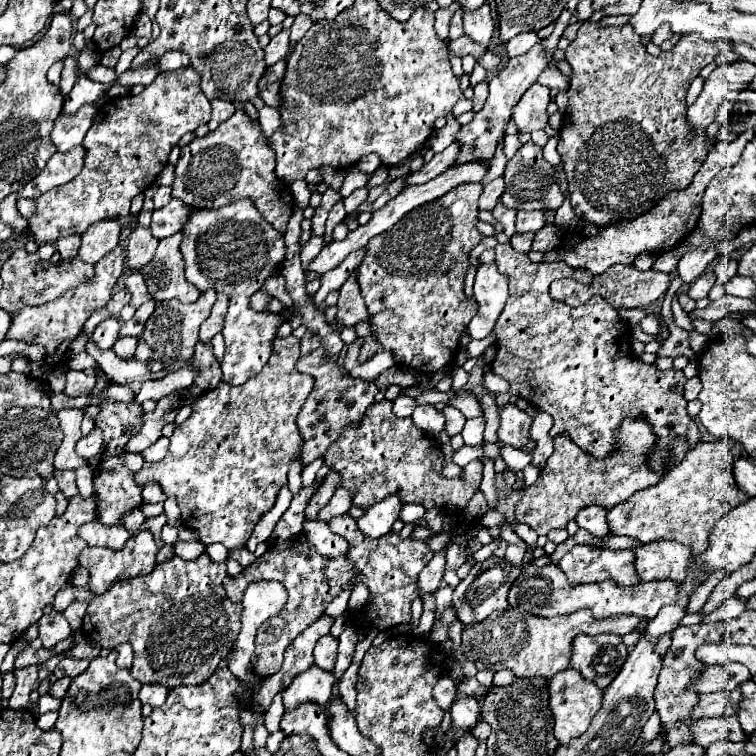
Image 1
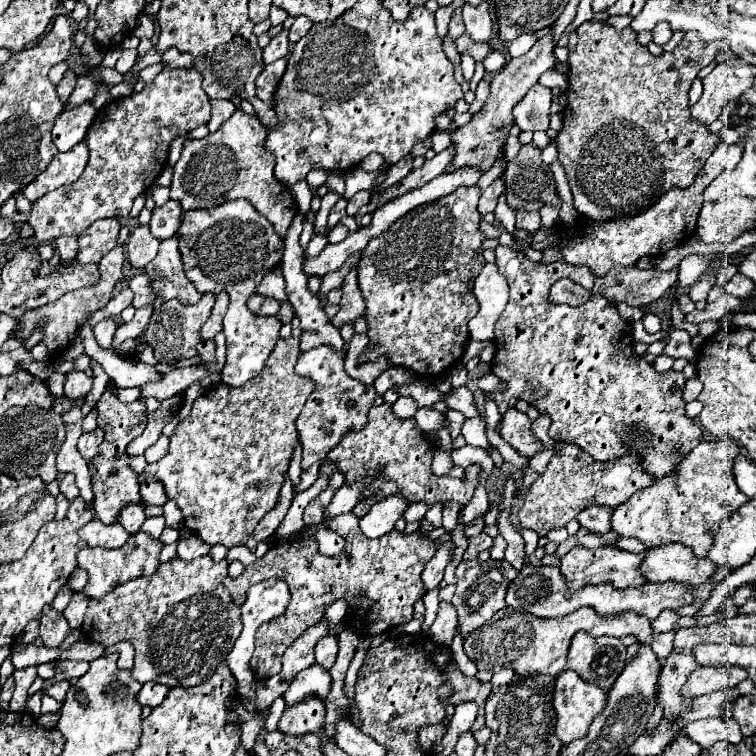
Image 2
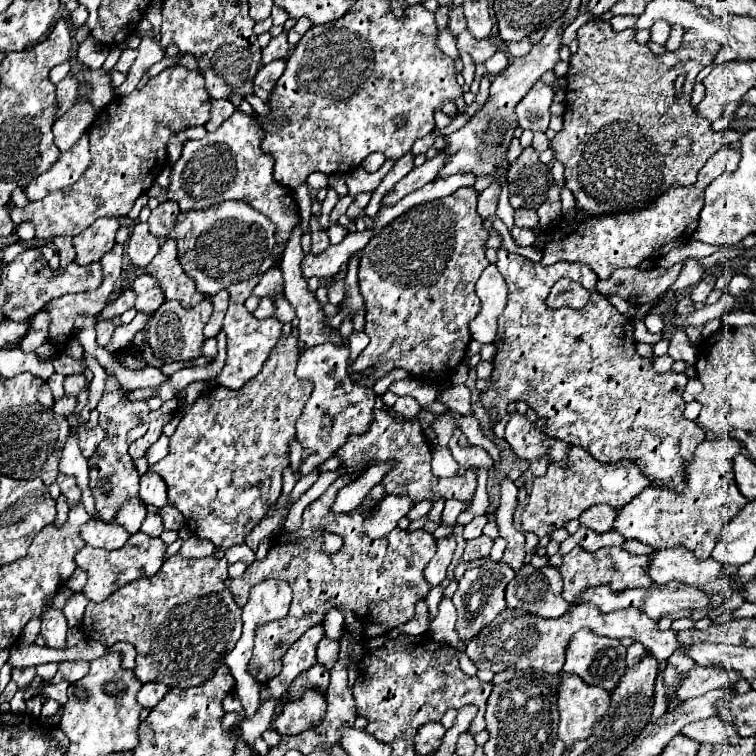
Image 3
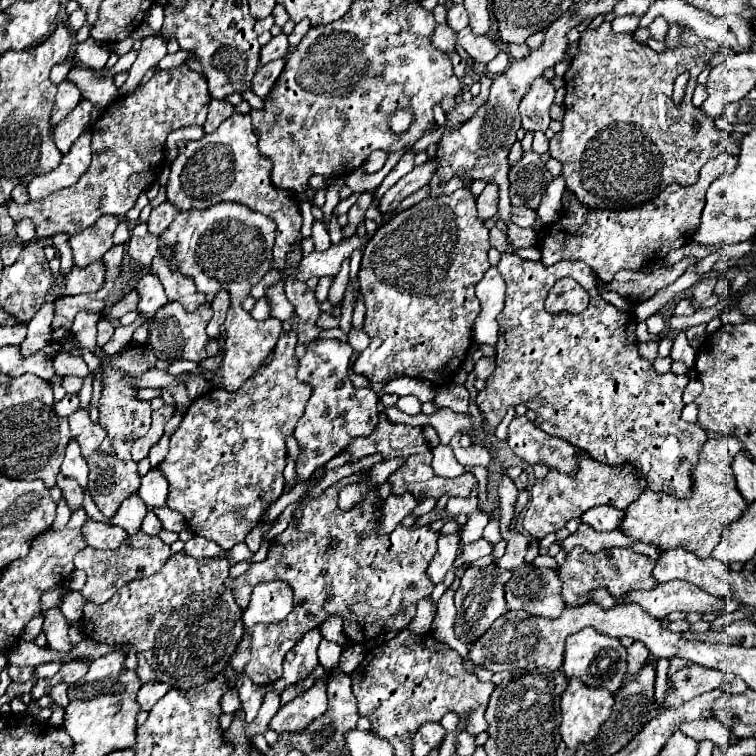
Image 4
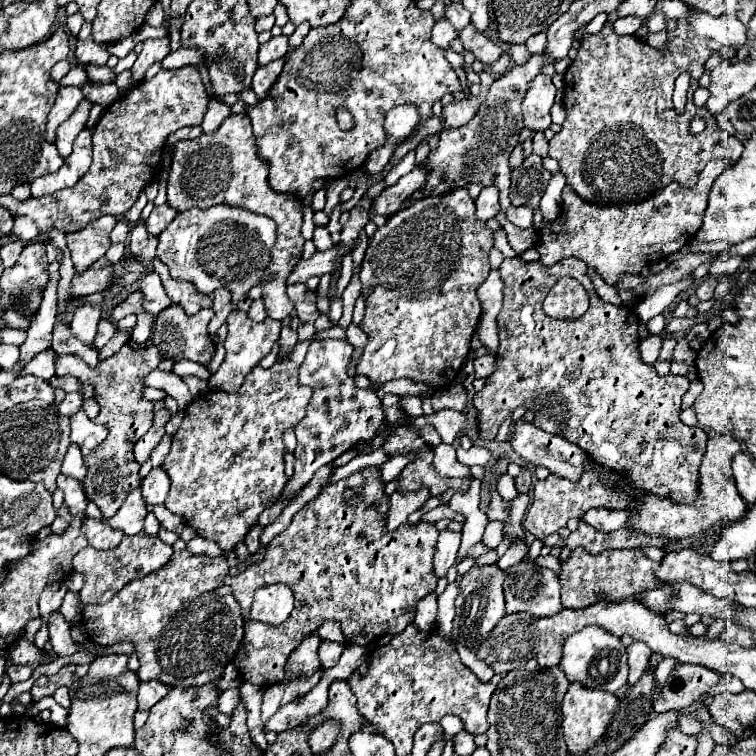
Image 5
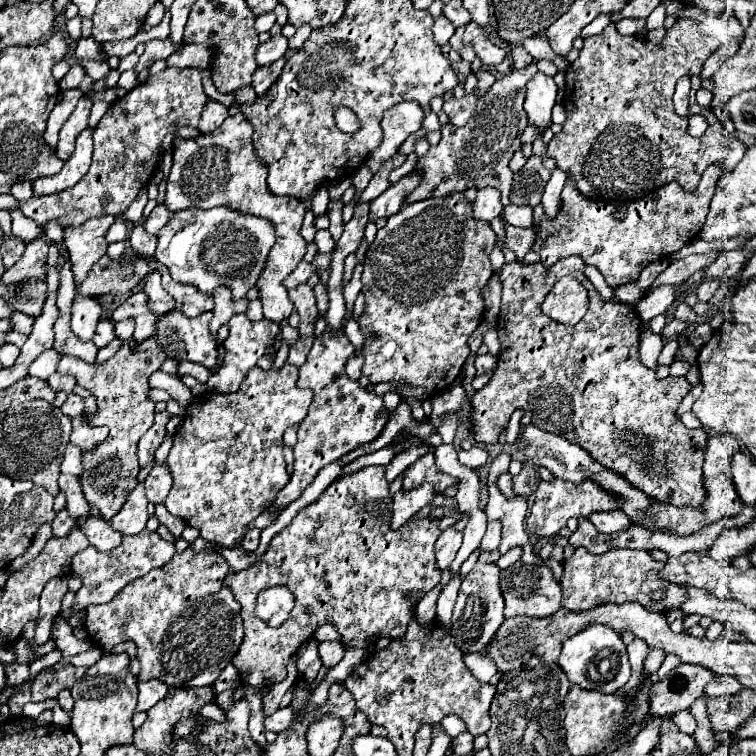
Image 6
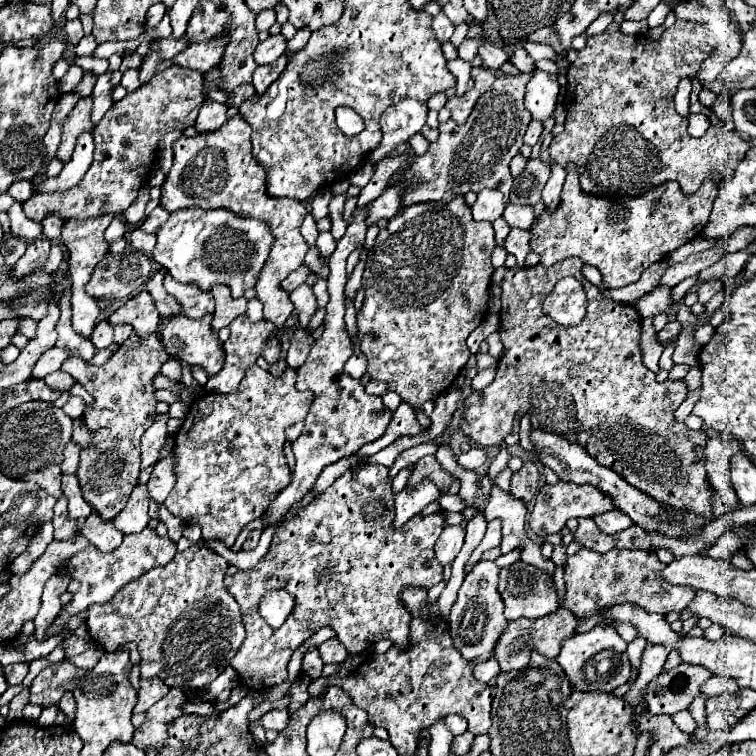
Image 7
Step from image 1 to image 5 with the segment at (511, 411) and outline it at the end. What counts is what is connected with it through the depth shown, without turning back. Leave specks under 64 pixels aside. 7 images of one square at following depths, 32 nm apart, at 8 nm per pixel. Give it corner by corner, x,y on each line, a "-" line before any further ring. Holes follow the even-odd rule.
520,418
514,422
514,432
510,436
510,446
518,456
534,466
546,466
550,472
566,478
580,478
582,464
588,460
586,452
570,444
568,440
548,434
534,424

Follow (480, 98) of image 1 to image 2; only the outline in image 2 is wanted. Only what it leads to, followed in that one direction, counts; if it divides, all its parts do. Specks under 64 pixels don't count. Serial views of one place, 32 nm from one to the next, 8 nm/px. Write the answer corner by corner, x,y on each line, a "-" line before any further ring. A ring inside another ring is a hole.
482,80
482,82
478,84
478,88
476,88
476,100
472,102
470,112
472,112
472,114
474,114
474,112
478,112
478,110
484,106
486,98
488,98
488,80

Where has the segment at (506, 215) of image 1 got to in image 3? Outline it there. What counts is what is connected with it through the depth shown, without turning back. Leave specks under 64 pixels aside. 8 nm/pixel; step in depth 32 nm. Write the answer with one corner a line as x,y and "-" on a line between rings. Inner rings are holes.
554,22
546,36
532,46
532,50
522,56
522,58
514,58
492,82
490,86
490,96
486,100
486,104
480,108
480,112
476,112
468,124
464,124
460,130
452,132
448,136
448,142
446,142
446,152
450,154
448,156
448,164
442,168
440,176
450,176
450,174
456,174
456,172
474,172
476,176
484,176
484,174
490,174
494,170
498,170
496,174
496,180
502,182
502,192
500,192
500,202
498,202
498,210
496,210
496,216
506,224
508,230
512,230
514,226
514,210
512,206
508,204
508,188
504,184
504,172
506,172
506,166
508,166
508,160
506,160
506,148
512,140
512,130
518,126
516,124
516,114
514,114
514,106
522,100
522,96
540,80
540,76
546,72
546,70
552,70
558,62
560,62
560,56
558,56
558,48
560,48
560,24

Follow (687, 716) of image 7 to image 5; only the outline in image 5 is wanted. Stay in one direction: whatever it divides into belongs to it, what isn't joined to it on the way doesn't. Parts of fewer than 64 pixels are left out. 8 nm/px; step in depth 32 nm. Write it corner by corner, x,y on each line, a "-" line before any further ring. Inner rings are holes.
680,718
680,726
678,726
686,736
694,736
694,738
698,738
700,736
700,732
702,732
702,722
698,722
698,720
692,720
692,718

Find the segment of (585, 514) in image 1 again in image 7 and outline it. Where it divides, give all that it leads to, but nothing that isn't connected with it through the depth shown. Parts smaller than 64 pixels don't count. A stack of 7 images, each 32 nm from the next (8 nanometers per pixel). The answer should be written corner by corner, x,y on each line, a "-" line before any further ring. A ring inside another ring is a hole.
616,508
610,510
610,512
604,512
604,514
596,514
596,516
592,516
592,520
606,534
616,534
616,532
626,530
626,528
630,528
634,524
628,516
624,516
624,512
616,510

